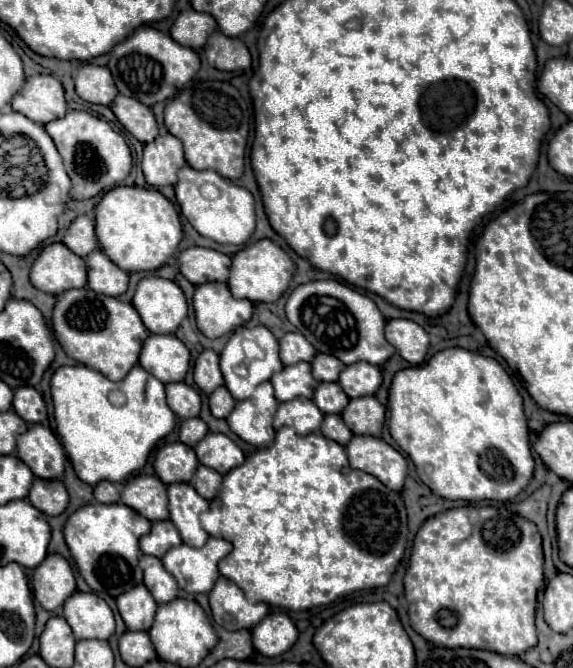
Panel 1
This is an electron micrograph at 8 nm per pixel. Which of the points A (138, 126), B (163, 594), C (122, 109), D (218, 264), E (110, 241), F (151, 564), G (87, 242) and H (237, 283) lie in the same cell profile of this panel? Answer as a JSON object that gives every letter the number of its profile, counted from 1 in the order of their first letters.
{"A":1,"B":2,"C":1,"D":3,"E":4,"F":2,"G":5,"H":6}

